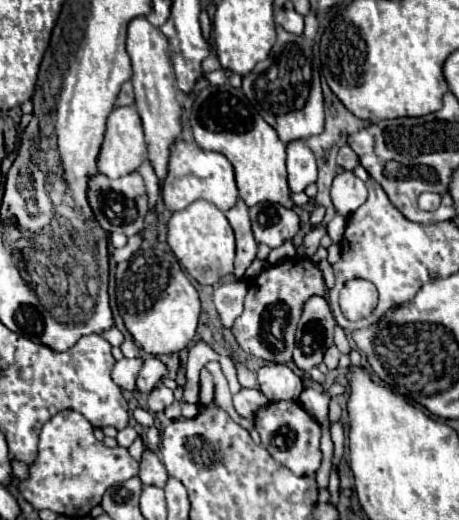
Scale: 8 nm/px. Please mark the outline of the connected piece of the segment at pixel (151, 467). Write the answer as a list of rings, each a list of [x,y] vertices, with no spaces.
[[[143,451],[143,459],[141,459],[141,467],[139,467],[139,475],[143,485],[157,485],[157,487],[165,487],[167,483],[167,469],[163,467],[163,463],[157,459],[155,453],[151,451]]]

